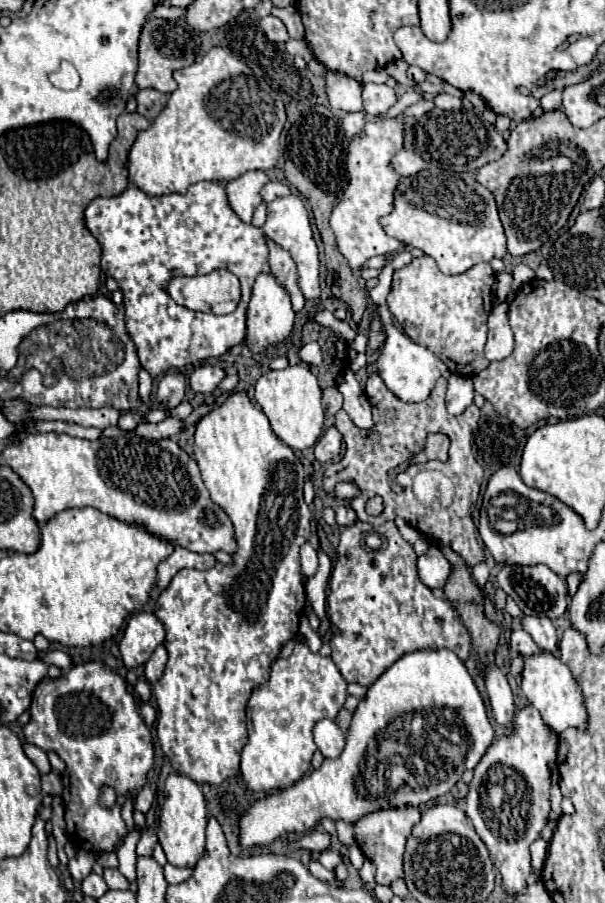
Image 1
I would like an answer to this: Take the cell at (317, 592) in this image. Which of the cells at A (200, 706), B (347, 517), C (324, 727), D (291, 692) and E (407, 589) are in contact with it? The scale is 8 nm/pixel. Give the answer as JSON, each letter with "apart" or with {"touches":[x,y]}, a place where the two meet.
{"A":{"touches":[304,589]},"B":"apart","C":"apart","D":"apart","E":{"touches":[327,591]}}

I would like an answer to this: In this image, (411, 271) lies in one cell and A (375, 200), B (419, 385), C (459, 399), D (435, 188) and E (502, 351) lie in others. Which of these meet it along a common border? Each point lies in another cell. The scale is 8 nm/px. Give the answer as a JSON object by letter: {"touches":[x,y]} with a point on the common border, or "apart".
{"A":"apart","B":{"touches":[400,326]},"C":{"touches":[461,374]},"D":{"touches":[451,274]},"E":{"touches":[486,335]}}

